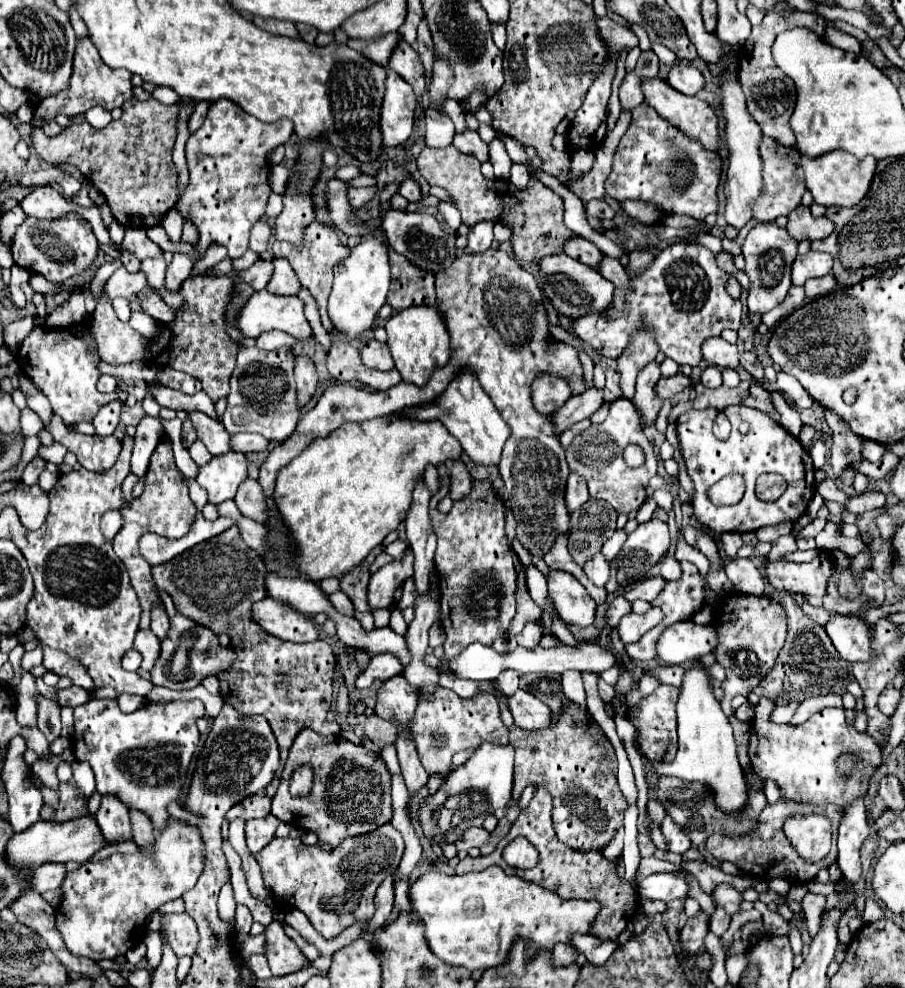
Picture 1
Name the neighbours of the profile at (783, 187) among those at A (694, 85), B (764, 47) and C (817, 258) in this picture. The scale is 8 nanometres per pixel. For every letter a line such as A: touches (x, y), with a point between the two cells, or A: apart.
A: apart
B: touches (778, 140)
C: apart

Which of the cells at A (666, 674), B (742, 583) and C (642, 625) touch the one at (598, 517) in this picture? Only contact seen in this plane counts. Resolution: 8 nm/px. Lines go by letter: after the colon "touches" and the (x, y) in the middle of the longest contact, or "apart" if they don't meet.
A: apart
B: apart
C: apart

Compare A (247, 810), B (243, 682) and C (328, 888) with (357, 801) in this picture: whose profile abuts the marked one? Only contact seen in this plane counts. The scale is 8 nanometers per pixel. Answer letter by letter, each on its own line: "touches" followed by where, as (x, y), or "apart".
A: touches (271, 806)
B: touches (290, 748)
C: touches (361, 835)

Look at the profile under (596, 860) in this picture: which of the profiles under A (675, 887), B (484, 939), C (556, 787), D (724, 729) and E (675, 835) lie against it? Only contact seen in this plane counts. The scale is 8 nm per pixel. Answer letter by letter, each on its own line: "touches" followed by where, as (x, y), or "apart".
A: touches (637, 892)
B: touches (557, 894)
C: touches (554, 828)
D: apart
E: apart

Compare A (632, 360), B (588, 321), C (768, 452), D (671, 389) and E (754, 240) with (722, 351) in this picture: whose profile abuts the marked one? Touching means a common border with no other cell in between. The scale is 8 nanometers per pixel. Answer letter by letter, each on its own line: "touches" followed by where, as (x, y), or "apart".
A: apart
B: touches (705, 341)
C: apart
D: apart
E: apart

